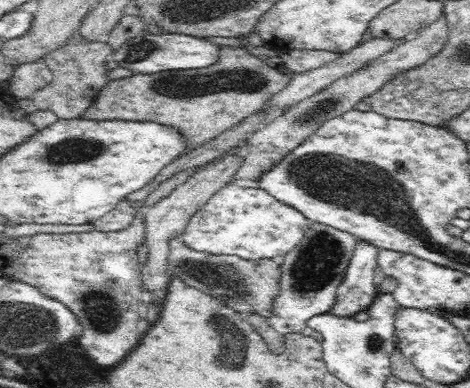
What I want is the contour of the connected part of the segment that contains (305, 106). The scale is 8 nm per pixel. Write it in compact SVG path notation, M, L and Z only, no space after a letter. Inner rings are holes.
M446 19L437 20L432 23L428 28L421 29L417 34L407 37L407 43L397 46L397 49L387 53L379 59L367 64L362 69L355 71L347 76L339 77L333 81L329 86L321 91L317 91L313 95L303 99L300 103L291 106L289 109L277 114L271 120L271 123L265 125L261 131L256 131L253 135L249 136L239 146L233 147L229 150L224 150L219 157L215 157L210 163L205 163L200 167L193 167L180 171L169 181L165 181L159 185L159 188L152 191L144 202L144 208L155 205L164 197L167 197L174 189L181 187L195 177L195 173L199 170L204 170L211 164L216 164L219 160L225 158L237 158L239 165L237 165L236 173L231 177L230 183L227 185L238 185L238 187L249 187L254 183L259 183L263 177L269 175L276 165L281 163L284 157L287 157L293 150L297 149L316 129L319 129L326 121L340 117L347 111L352 111L355 104L364 101L371 94L376 94L385 85L395 81L397 77L401 77L403 73L409 73L423 67L427 63L437 57L448 41L448 31Z

